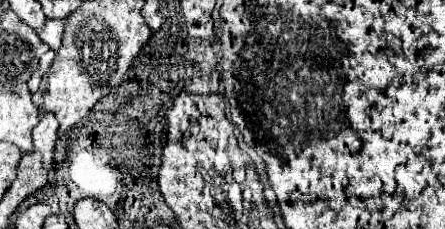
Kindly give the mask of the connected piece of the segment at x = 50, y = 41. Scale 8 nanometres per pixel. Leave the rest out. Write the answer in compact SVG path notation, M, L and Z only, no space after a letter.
M53 19L53 21L47 21L45 29L37 31L37 35L41 37L41 41L47 43L53 51L57 51L61 47L61 37L63 37L63 21Z

